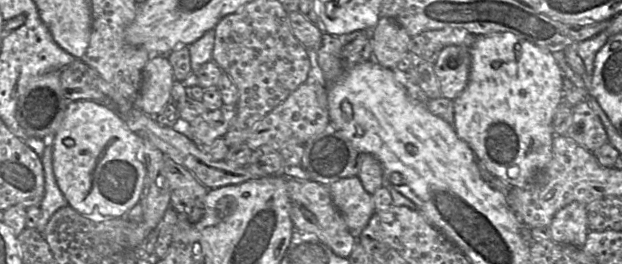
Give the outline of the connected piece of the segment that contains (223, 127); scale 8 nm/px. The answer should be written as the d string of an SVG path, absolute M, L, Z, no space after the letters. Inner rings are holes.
M222 106L209 111L190 122L191 140L199 147L210 145L216 138L222 138L235 117L236 107Z

